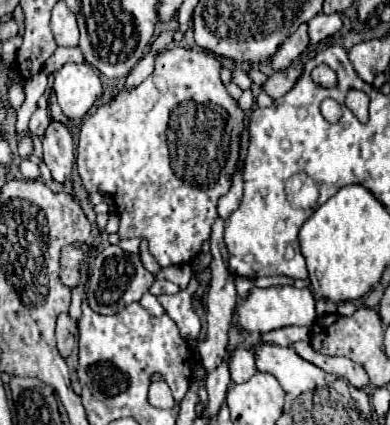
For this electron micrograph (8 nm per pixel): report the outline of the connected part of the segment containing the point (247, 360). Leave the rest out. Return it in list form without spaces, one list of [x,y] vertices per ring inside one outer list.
[[[245,347],[235,349],[235,353],[231,357],[229,369],[231,369],[233,383],[245,383],[245,381],[249,381],[257,373],[255,353],[249,351],[249,349],[245,349]]]

